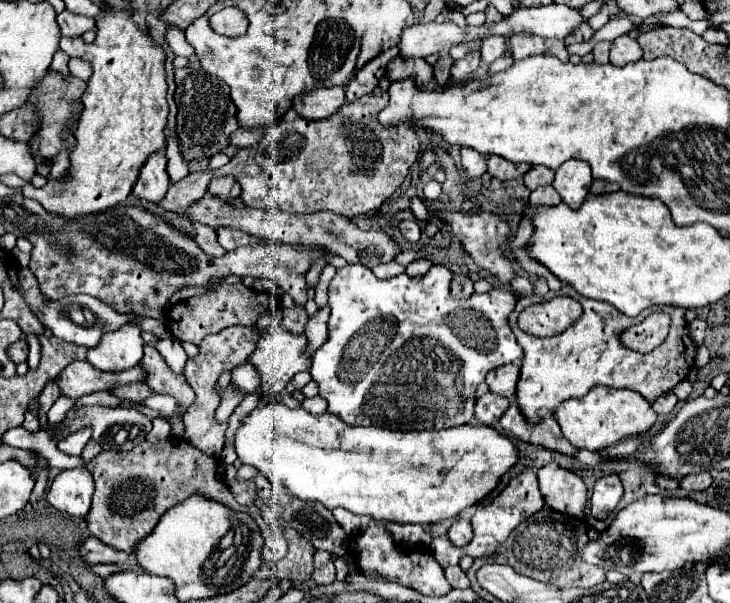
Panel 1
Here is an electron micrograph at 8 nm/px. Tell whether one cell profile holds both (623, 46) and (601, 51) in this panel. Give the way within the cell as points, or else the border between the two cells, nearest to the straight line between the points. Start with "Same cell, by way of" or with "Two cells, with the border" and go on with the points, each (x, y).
Two cells, with the border (610, 63), (609, 58), (612, 41)

